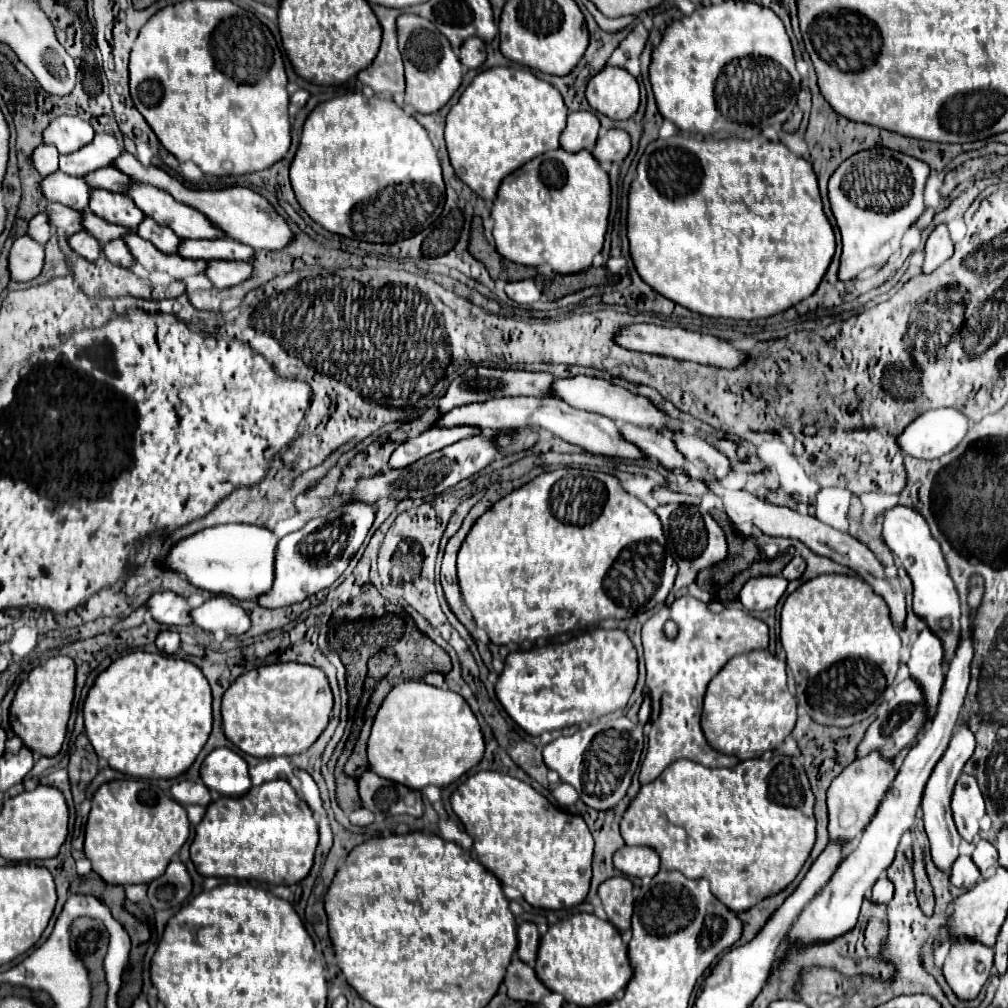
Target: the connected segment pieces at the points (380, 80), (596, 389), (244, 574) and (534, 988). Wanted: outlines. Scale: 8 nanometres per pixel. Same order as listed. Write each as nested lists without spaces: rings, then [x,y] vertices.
[[[374,5],[372,9],[382,25],[384,37],[376,59],[370,67],[358,73],[358,79],[364,85],[370,85],[376,93],[404,93],[404,65],[396,45],[396,17],[408,13],[408,9],[400,11],[382,5]]]
[[[576,375],[572,379],[558,379],[554,383],[554,395],[558,395],[562,401],[566,401],[568,405],[576,407],[576,409],[586,409],[586,411],[594,411],[600,415],[606,415],[618,423],[634,423],[646,429],[656,429],[656,431],[664,431],[664,429],[674,429],[674,425],[670,425],[668,417],[656,409],[646,397],[634,395],[624,387],[618,387],[606,379],[598,379],[598,377],[586,377],[586,375]]]
[[[218,525],[210,529],[202,529],[192,537],[186,537],[178,541],[168,559],[164,561],[164,567],[178,571],[180,575],[200,587],[208,589],[212,593],[230,595],[234,599],[258,599],[258,595],[270,591],[274,583],[274,555],[276,555],[278,537],[258,525]]]
[[[516,955],[506,969],[504,985],[508,987],[508,997],[514,1001],[526,1001],[528,1005],[538,1005],[550,991],[542,981],[536,979],[536,973],[530,965],[522,963]]]

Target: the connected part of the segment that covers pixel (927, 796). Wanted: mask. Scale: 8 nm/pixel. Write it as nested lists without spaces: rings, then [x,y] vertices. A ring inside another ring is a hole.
[[[958,725],[958,733],[956,737],[950,741],[950,747],[946,749],[946,753],[942,755],[942,759],[938,761],[938,765],[934,767],[926,789],[924,789],[924,799],[922,799],[922,811],[924,811],[924,829],[930,841],[930,853],[932,853],[932,861],[936,863],[936,867],[940,871],[950,871],[954,859],[958,857],[958,847],[960,847],[960,835],[956,831],[954,819],[952,819],[952,811],[950,811],[950,797],[956,785],[956,779],[962,773],[964,763],[970,759],[970,755],[974,753],[974,735],[968,731],[968,727]]]

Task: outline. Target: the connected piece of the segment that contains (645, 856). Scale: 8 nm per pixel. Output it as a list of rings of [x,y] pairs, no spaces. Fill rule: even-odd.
[[[624,845],[614,853],[614,865],[626,877],[648,879],[648,877],[654,877],[658,873],[660,859],[652,847]]]

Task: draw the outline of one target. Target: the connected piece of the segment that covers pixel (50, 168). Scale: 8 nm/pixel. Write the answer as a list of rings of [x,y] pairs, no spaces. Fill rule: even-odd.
[[[40,145],[34,151],[34,167],[42,177],[52,175],[54,171],[58,171],[58,151],[54,151],[54,147],[50,145]]]

